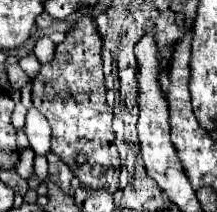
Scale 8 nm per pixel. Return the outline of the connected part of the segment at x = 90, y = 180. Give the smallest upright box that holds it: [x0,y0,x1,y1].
[32,18,120,194]

